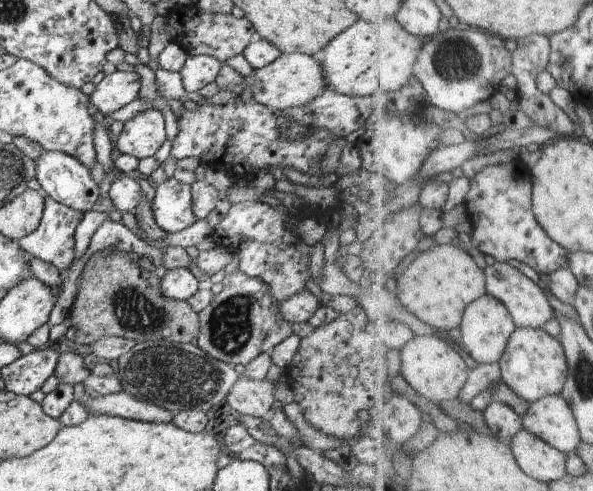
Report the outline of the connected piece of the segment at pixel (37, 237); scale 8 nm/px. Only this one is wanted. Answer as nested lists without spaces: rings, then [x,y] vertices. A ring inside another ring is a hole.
[[[46,195],[43,216],[36,231],[19,239],[17,245],[30,256],[40,258],[49,264],[54,264],[56,269],[62,274],[73,264],[74,230],[80,222],[80,211],[72,209],[67,205],[58,203],[56,200]]]

